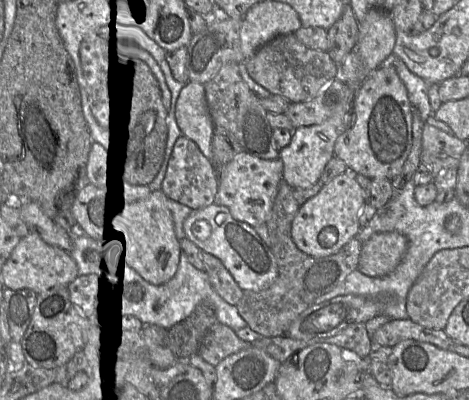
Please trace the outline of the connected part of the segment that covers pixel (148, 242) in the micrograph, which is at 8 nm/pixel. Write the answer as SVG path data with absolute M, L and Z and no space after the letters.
M162 190L132 199L123 210L121 235L126 244L126 255L139 274L148 282L159 285L169 281L179 265L181 247L174 232L168 197Z

